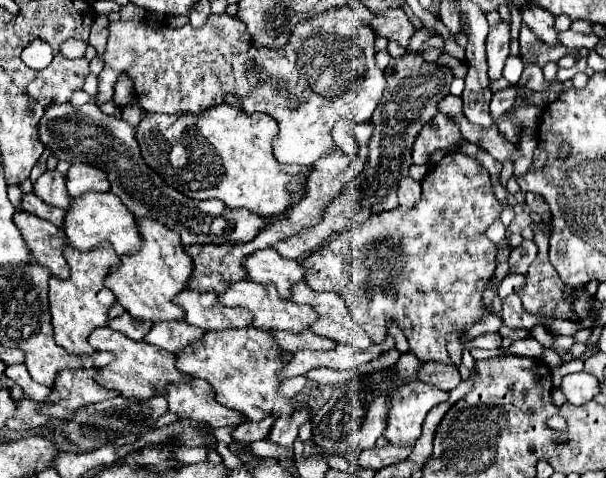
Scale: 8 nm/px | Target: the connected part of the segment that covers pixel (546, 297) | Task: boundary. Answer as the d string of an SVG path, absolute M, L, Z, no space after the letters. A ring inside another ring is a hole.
M541 227L535 229L533 241L539 247L539 253L537 259L529 265L529 271L525 275L525 285L517 291L525 311L535 315L577 321L577 317L571 313L571 297L565 295L567 285L555 273L547 257L549 231L543 231Z

